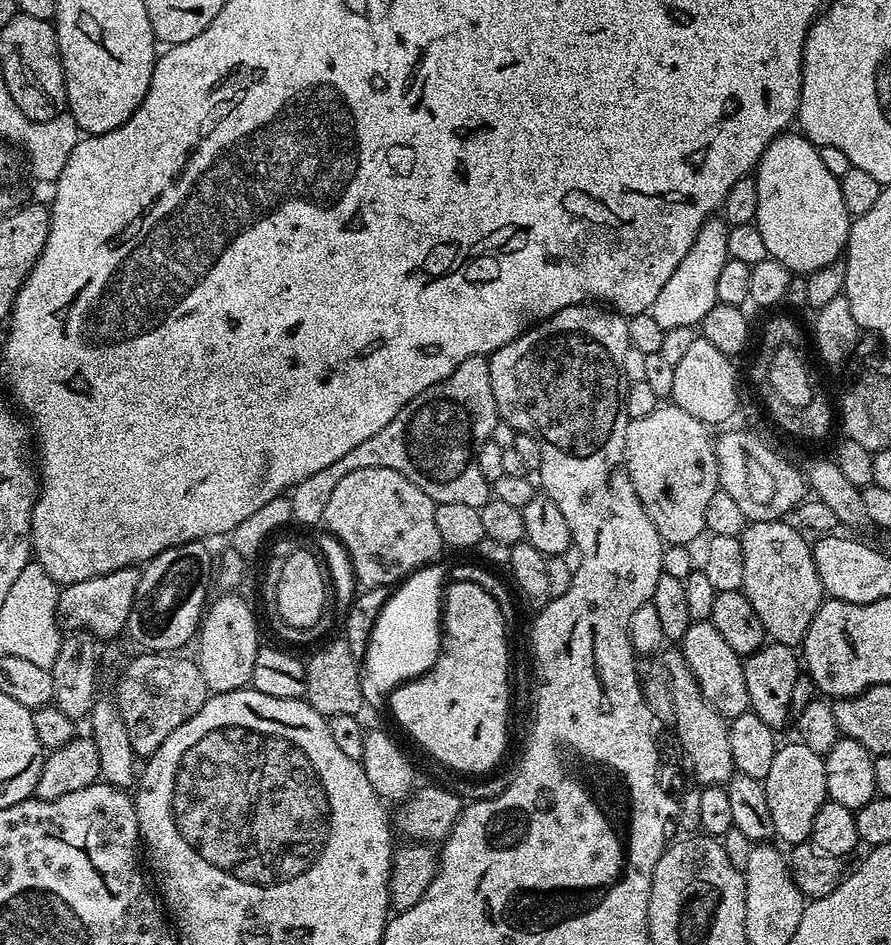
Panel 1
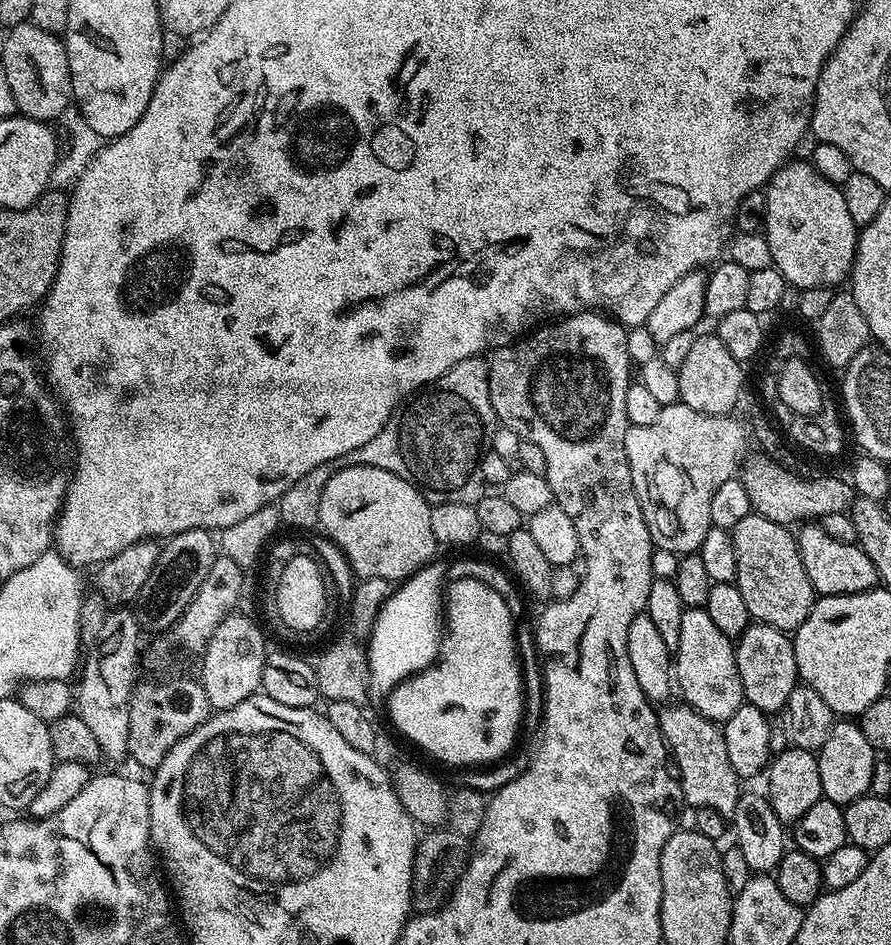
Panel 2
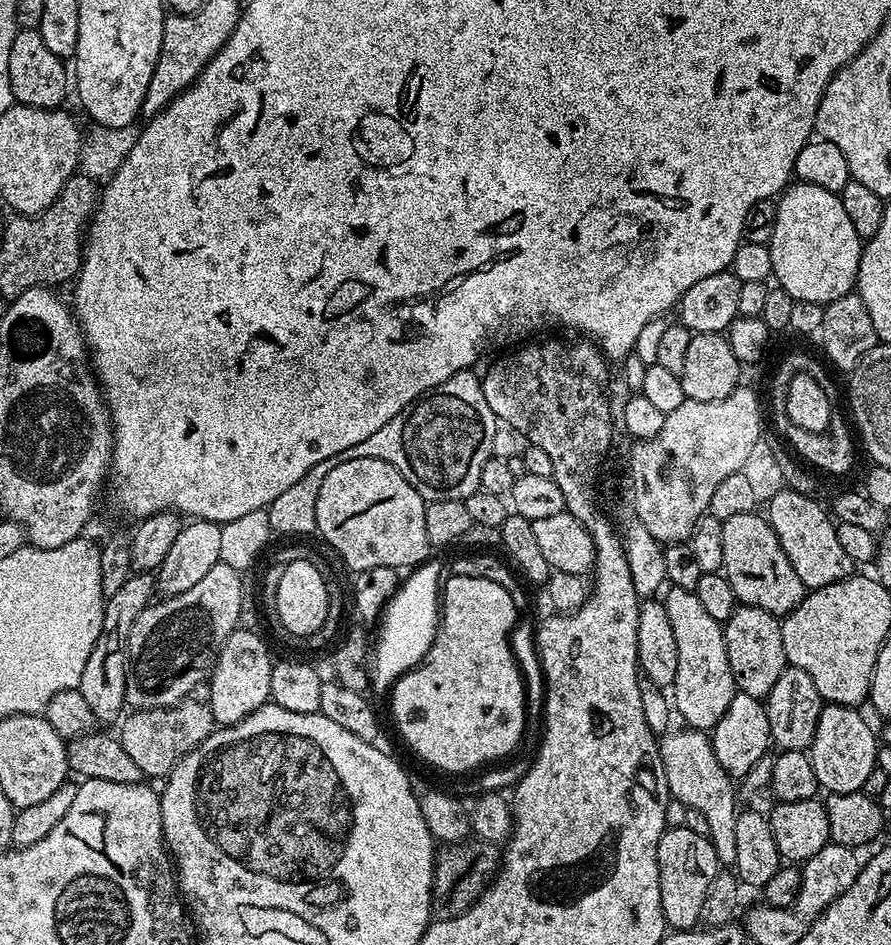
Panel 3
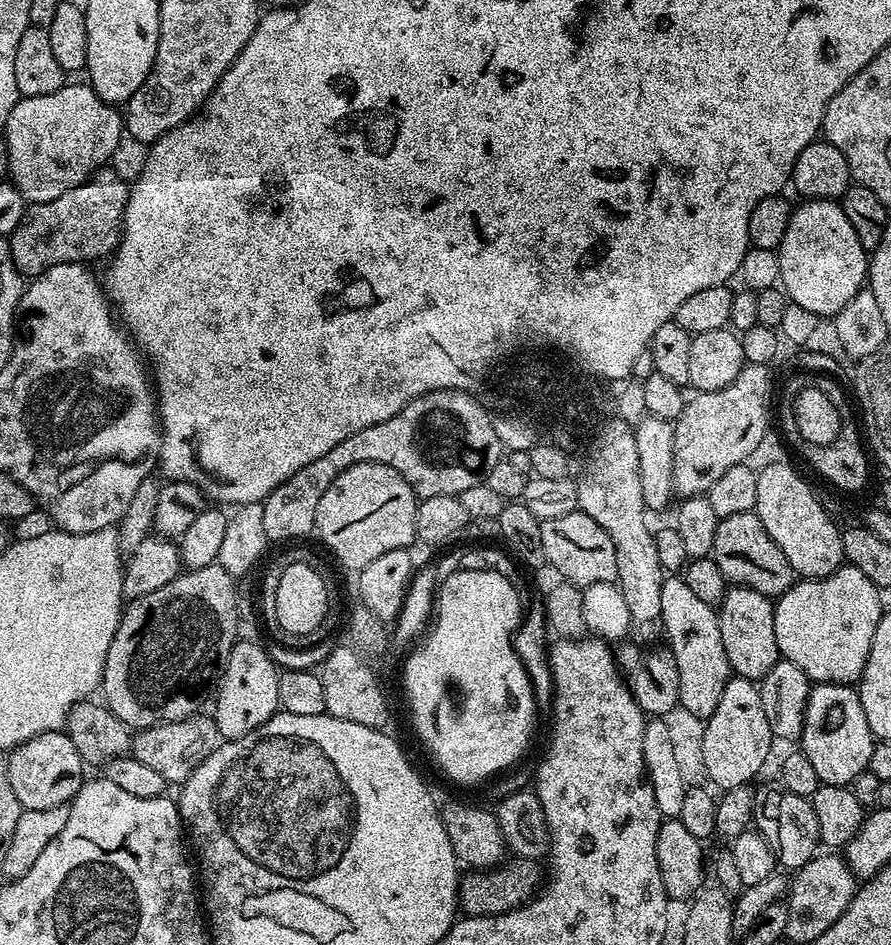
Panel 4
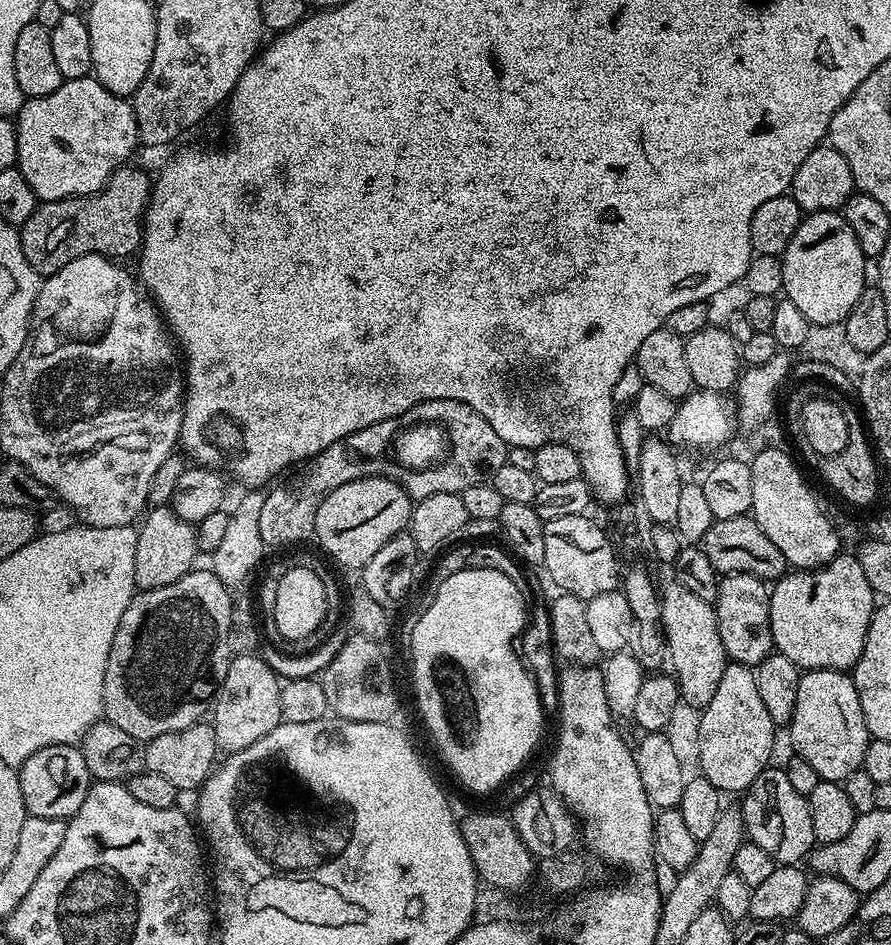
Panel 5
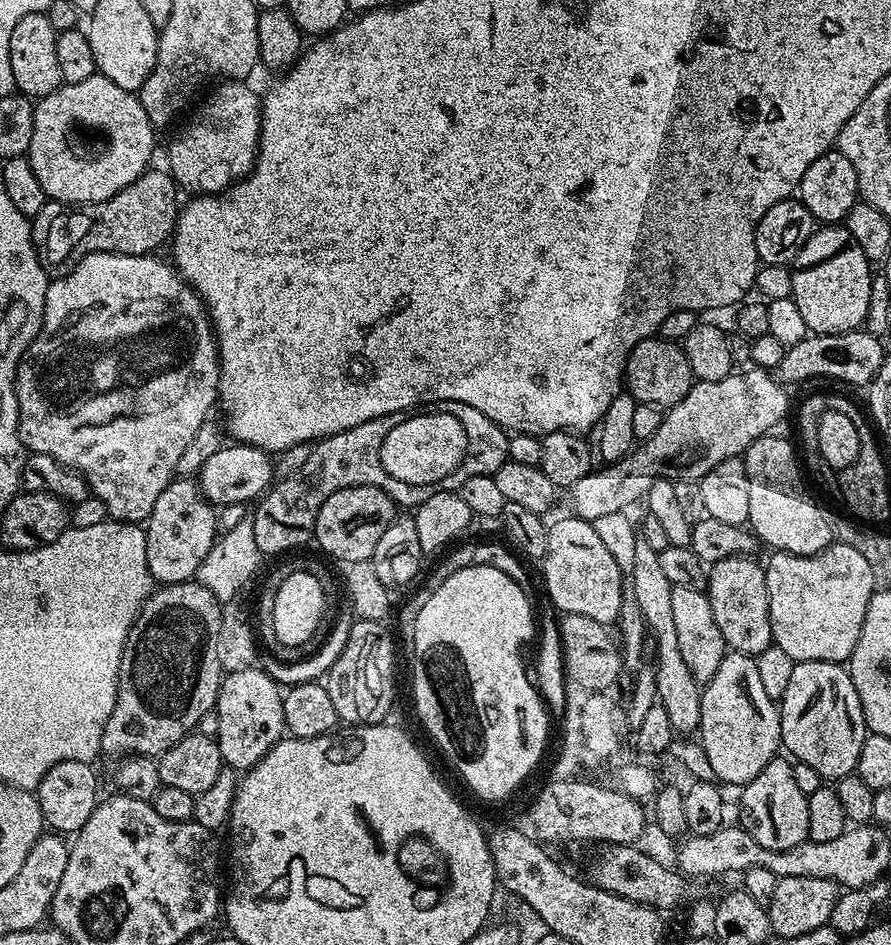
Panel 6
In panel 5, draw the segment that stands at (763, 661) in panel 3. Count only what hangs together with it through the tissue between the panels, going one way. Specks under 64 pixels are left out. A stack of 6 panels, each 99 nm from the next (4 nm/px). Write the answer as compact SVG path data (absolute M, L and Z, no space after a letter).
M734 572L721 579L716 591L714 607L718 634L722 634L722 646L731 663L755 666L765 660L767 656L773 655L769 595L769 585L765 581L759 580L757 576Z

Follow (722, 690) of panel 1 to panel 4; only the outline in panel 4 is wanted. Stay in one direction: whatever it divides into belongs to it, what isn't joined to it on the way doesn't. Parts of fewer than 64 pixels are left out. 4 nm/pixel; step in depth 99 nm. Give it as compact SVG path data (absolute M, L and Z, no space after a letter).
M676 574L665 575L659 623L664 624L664 632L668 635L667 647L674 662L678 662L679 705L702 721L714 714L718 698L722 698L722 690L726 690L726 682L730 678L726 650L722 647L722 630L718 630L716 614L717 609L700 601L683 578Z

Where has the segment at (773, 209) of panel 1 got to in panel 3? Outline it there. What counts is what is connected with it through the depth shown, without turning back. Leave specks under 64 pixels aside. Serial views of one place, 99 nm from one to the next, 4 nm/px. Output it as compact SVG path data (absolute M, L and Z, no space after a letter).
M792 182L780 193L775 205L774 234L767 244L775 283L783 288L786 294L790 294L792 300L802 303L828 305L851 293L856 287L862 241L854 230L839 195L830 190L822 190L822 186Z

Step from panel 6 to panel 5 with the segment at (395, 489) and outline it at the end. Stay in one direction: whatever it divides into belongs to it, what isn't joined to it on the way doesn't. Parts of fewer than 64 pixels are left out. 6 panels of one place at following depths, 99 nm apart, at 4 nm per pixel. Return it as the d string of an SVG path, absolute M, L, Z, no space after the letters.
M424 400L410 413L411 419L426 424L443 425L450 437L450 455L443 462L421 471L407 473L406 487L413 501L430 494L458 494L466 486L478 486L491 481L498 466L508 463L509 444L498 438L494 426L475 412L469 404L457 400Z

